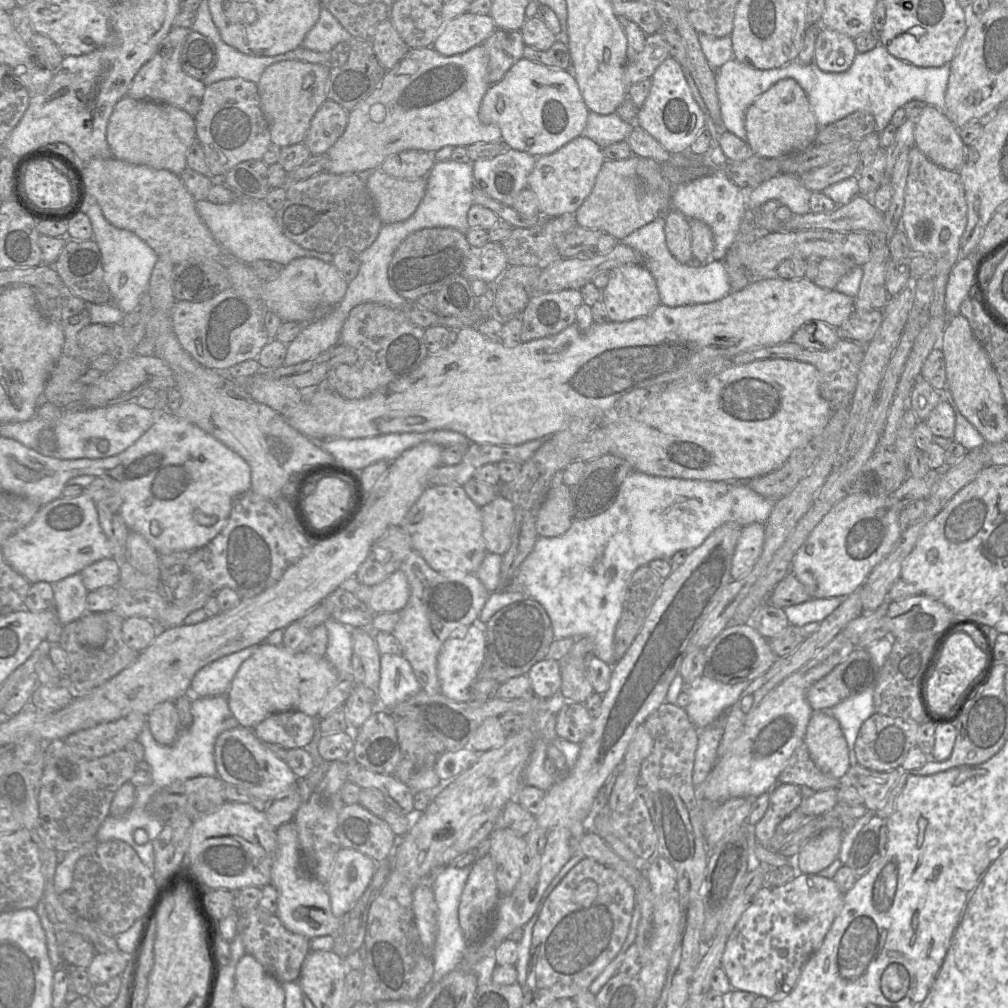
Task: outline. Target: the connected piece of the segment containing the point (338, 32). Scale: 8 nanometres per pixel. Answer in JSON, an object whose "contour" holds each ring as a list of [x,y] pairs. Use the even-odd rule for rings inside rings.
{"contour":[[[325,8],[319,19],[304,37],[301,47],[320,53],[329,52],[340,42],[349,42],[352,35]]]}

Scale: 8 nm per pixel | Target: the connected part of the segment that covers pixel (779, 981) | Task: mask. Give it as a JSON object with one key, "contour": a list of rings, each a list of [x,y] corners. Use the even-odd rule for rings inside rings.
{"contour":[[[798,873],[781,886],[762,887],[729,936],[721,959],[733,989],[781,1000],[795,987],[807,961],[821,947],[842,909],[844,894],[835,881]]]}

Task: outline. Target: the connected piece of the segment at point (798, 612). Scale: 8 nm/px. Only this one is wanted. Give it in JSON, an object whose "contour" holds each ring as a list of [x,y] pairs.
{"contour":[[[830,597],[809,599],[800,604],[790,605],[784,608],[790,624],[803,627],[810,622],[822,622],[845,599],[845,597]]]}

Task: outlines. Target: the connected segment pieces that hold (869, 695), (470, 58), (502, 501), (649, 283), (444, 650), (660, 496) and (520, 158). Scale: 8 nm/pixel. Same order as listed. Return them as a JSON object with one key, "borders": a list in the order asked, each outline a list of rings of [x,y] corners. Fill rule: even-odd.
{"borders":[[[[873,687],[849,697],[837,705],[823,709],[836,718],[847,741],[850,765],[857,765],[855,743],[862,724],[875,713]]],[[[483,44],[453,56],[443,56],[433,47],[409,49],[400,62],[385,72],[379,85],[348,112],[348,123],[342,136],[326,152],[326,171],[333,174],[359,173],[379,169],[382,162],[405,150],[435,153],[445,146],[467,147],[478,142],[501,139],[501,130],[495,124],[484,124],[478,117],[479,107],[487,92],[488,53]],[[417,61],[418,69],[411,70]]],[[[497,494],[490,503],[480,507],[480,510],[487,552],[503,555],[512,541],[515,524],[513,503],[507,497]]],[[[624,264],[609,270],[603,302],[612,322],[648,315],[660,304],[656,281],[642,264]]],[[[471,624],[463,637],[448,638],[443,643],[437,658],[441,694],[455,702],[471,701],[470,687],[483,666],[485,653],[486,636],[481,624]]],[[[632,471],[622,482],[614,503],[603,513],[586,518],[576,519],[570,528],[558,537],[539,536],[533,550],[518,567],[515,577],[507,587],[506,591],[524,592],[529,597],[538,601],[546,610],[550,617],[554,639],[561,640],[566,637],[589,637],[594,643],[594,656],[613,666],[617,659],[614,654],[613,642],[616,625],[621,617],[623,601],[626,595],[626,589],[634,571],[643,565],[648,565],[654,559],[668,559],[679,550],[693,550],[700,546],[705,539],[718,527],[727,522],[736,522],[741,526],[746,526],[754,522],[766,523],[773,509],[774,501],[763,497],[753,491],[747,484],[747,481],[714,481],[699,479],[684,479],[664,476],[649,475],[639,471]]],[[[508,148],[499,155],[472,163],[474,186],[491,198],[512,206],[518,194],[528,187],[528,177],[536,157]]]]}

